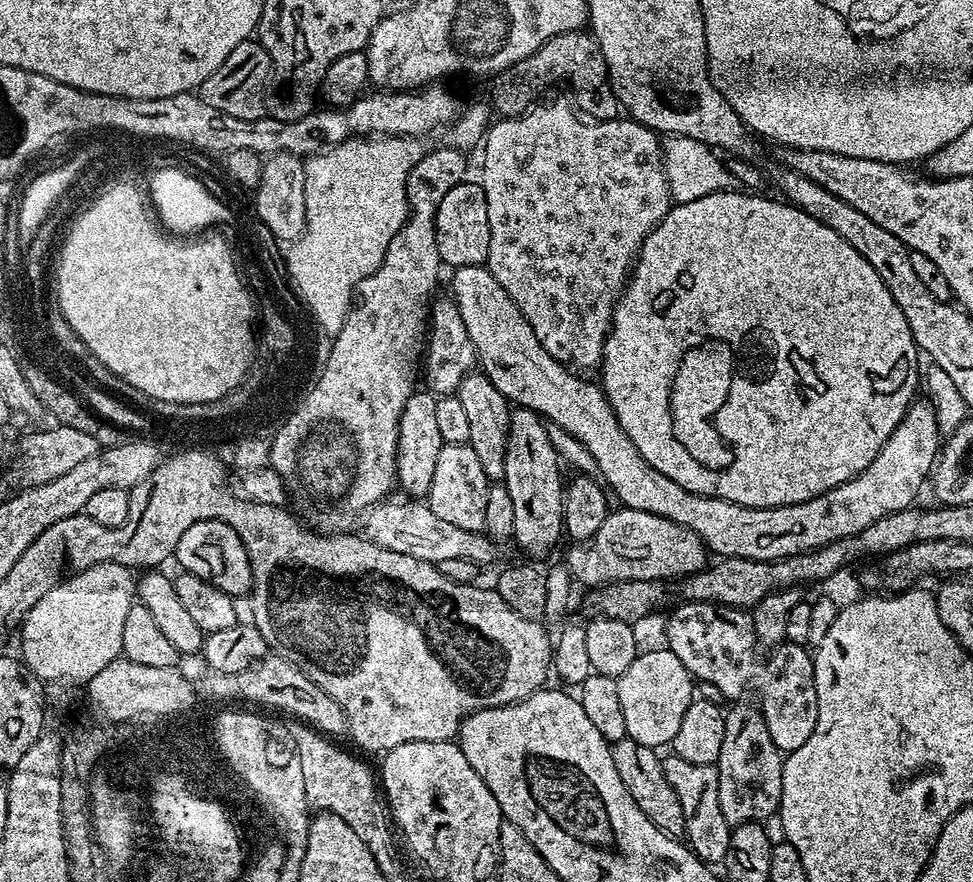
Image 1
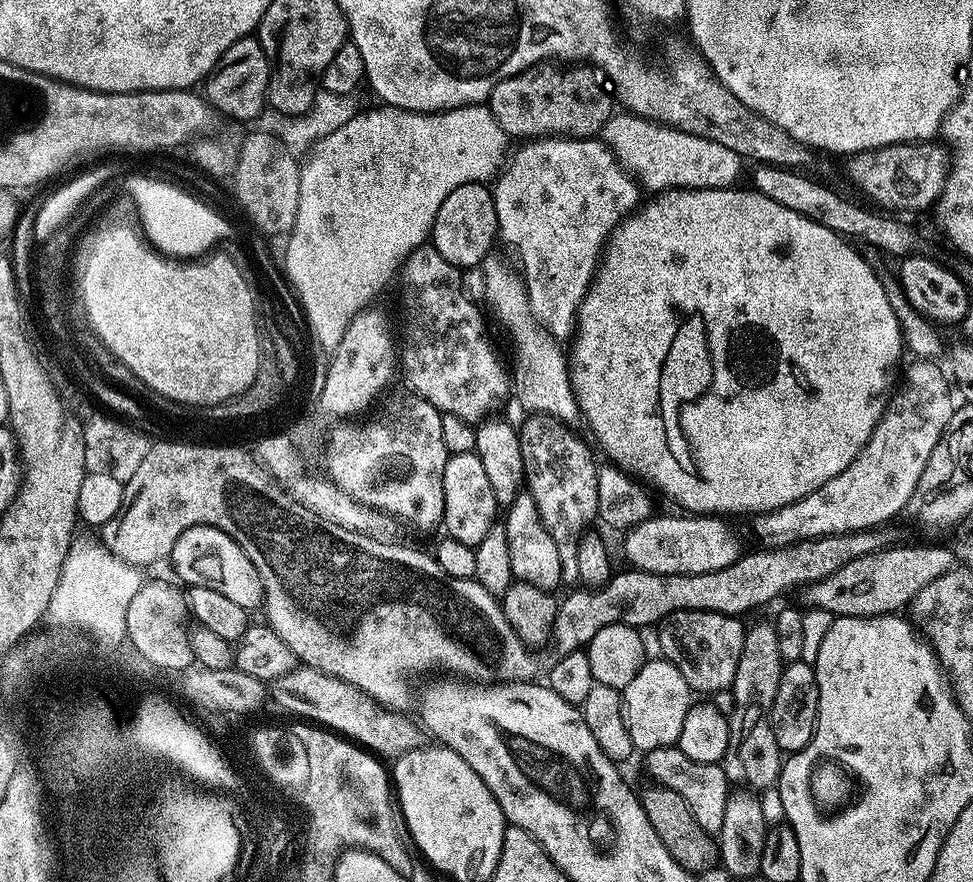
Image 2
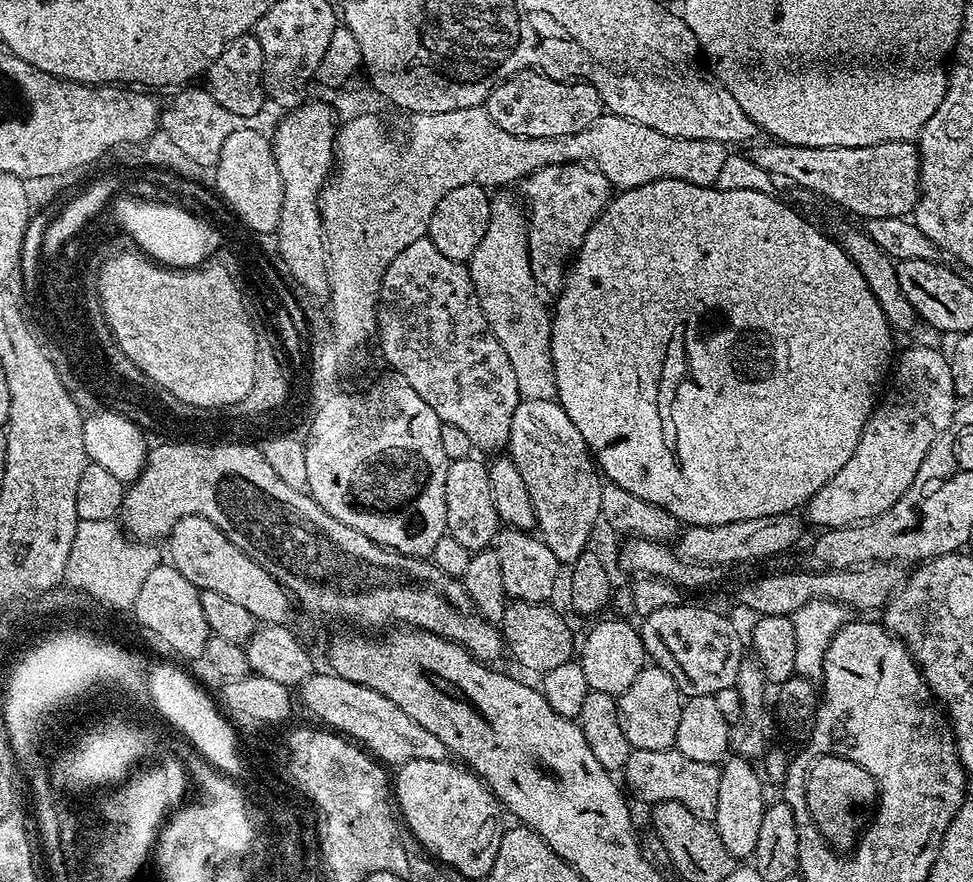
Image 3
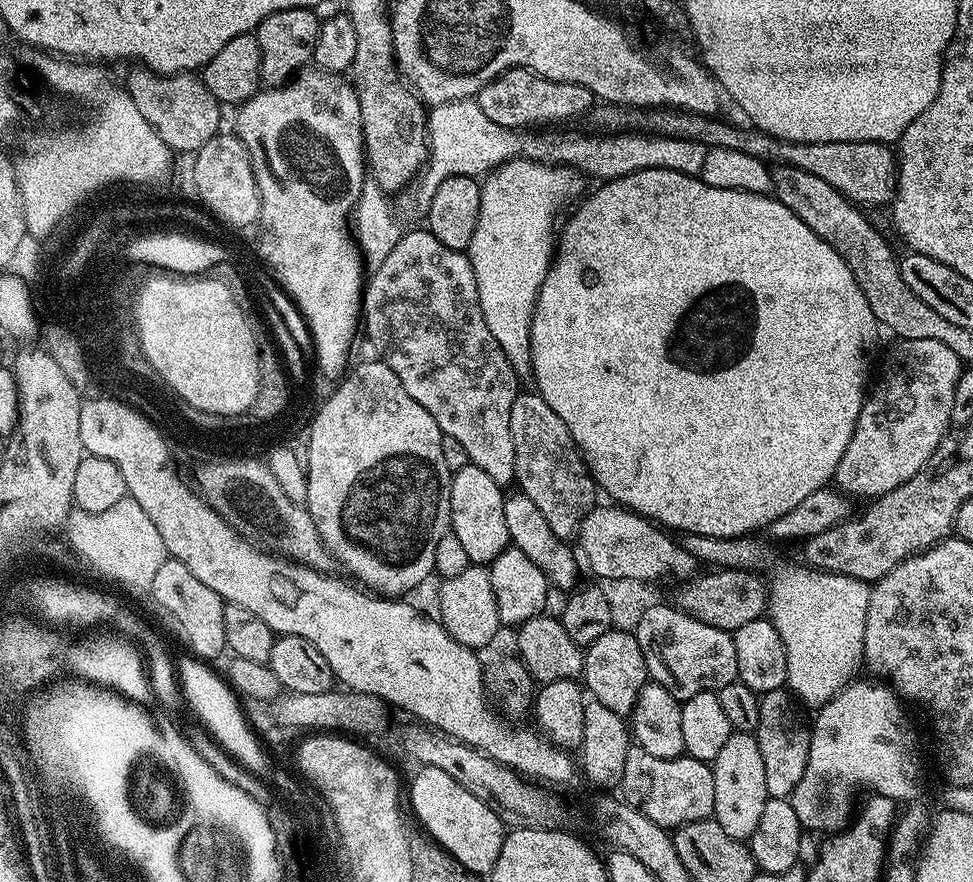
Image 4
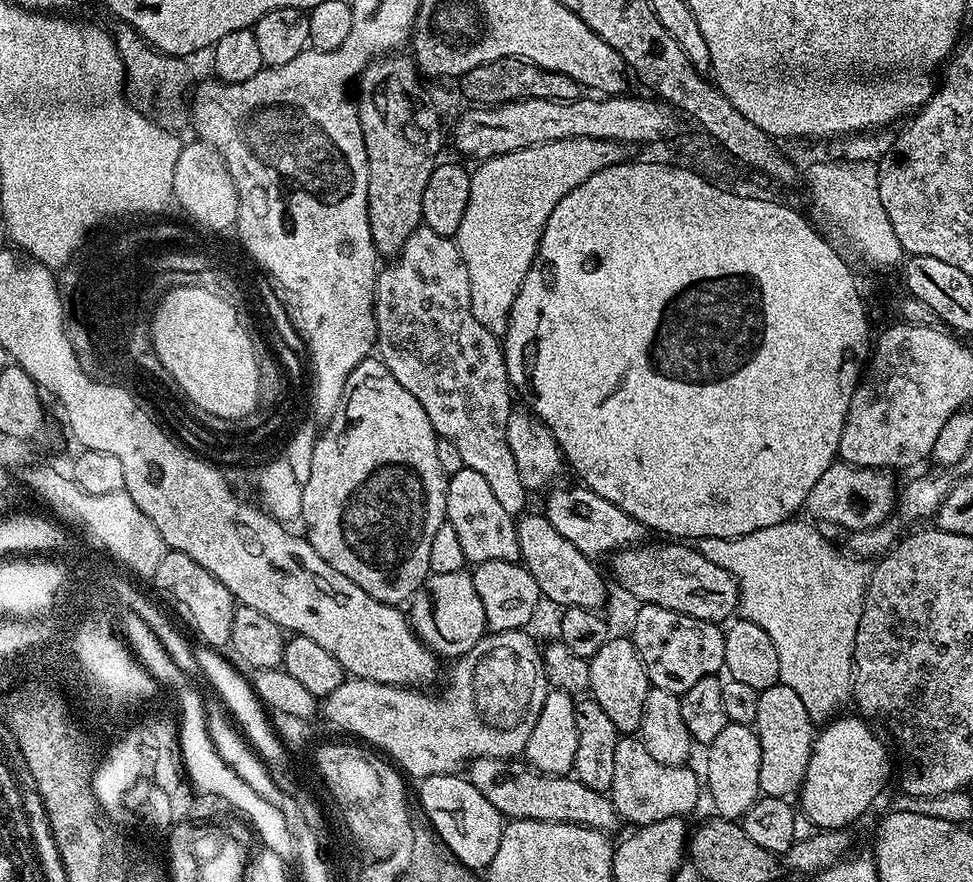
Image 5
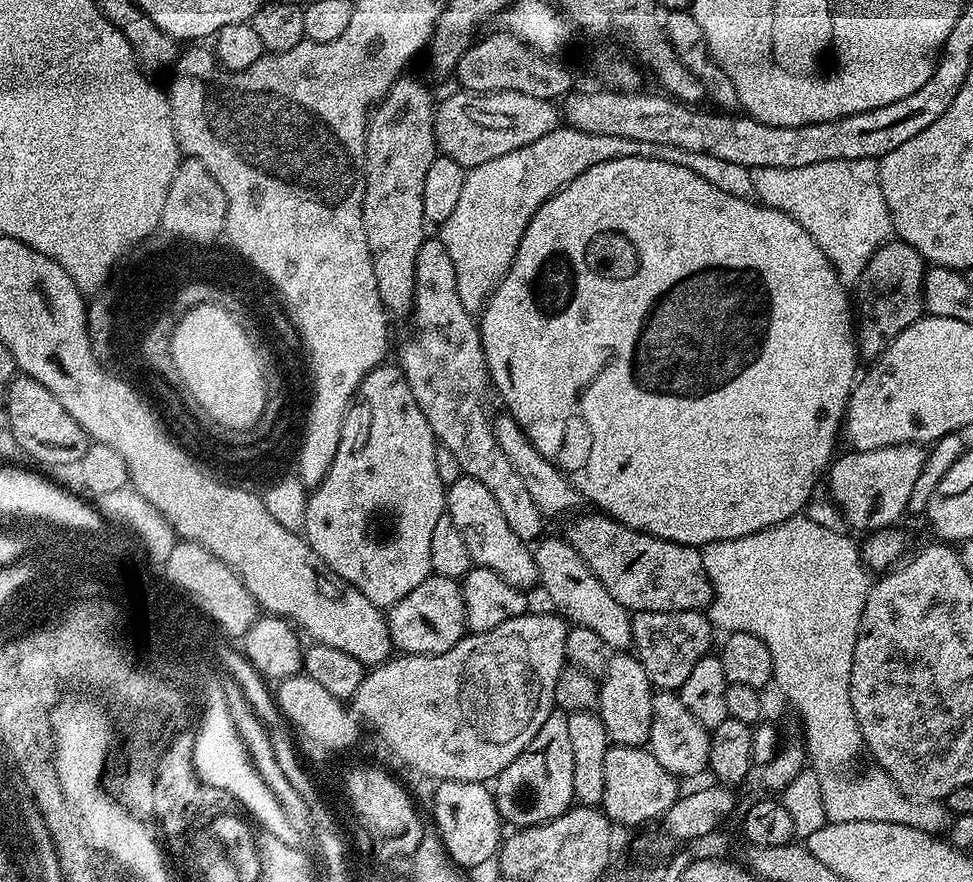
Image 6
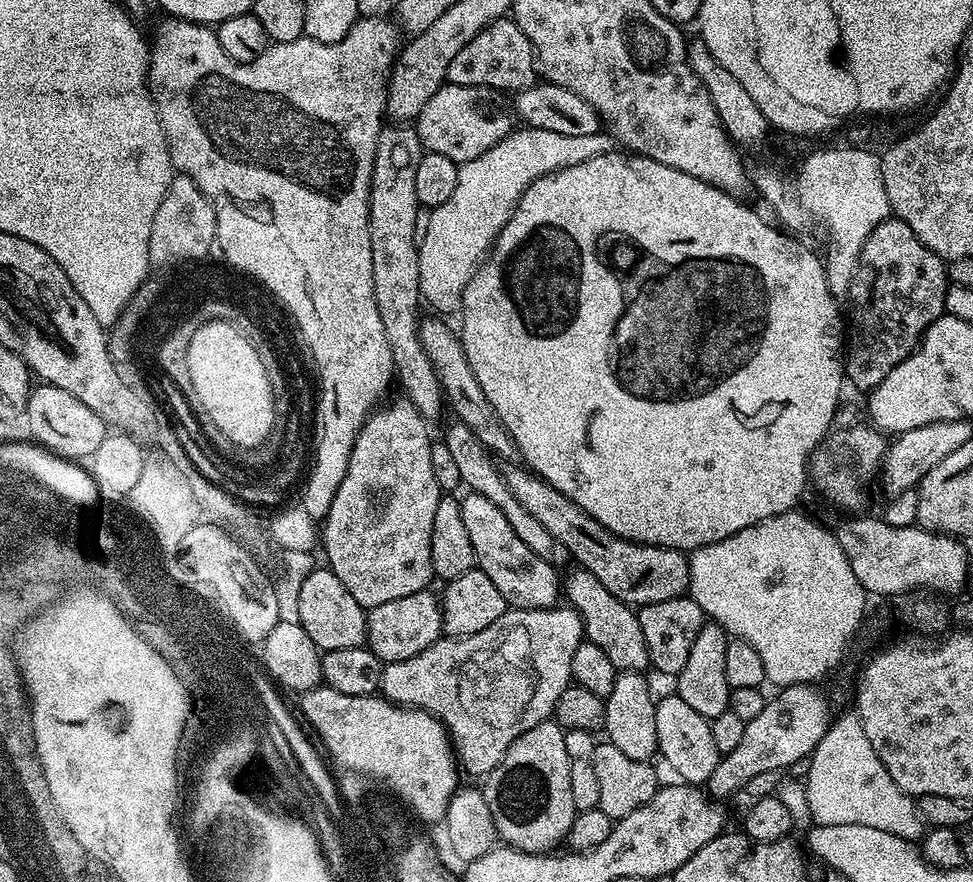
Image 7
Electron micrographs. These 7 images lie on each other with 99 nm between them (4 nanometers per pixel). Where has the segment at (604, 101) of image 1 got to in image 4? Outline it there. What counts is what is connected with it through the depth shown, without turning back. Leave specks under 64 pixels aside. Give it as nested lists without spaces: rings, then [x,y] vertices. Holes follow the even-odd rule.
[[[507,68],[500,76],[495,76],[475,96],[476,105],[486,114],[486,118],[517,130],[528,130],[531,124],[564,124],[567,120],[587,117],[594,107],[594,97],[586,86],[578,86],[565,80],[551,80],[530,68]]]

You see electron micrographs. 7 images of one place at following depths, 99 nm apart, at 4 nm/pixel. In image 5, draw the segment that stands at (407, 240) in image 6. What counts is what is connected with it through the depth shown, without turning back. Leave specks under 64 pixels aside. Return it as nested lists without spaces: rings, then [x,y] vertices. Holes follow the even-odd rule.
[[[389,54],[372,60],[358,77],[358,111],[368,163],[370,234],[381,257],[399,256],[402,246],[406,246],[406,238],[421,227],[422,194],[426,191],[426,182],[430,182],[430,174],[436,169],[440,143],[446,140],[446,132],[440,129],[440,112],[423,82],[415,59],[408,54]]]

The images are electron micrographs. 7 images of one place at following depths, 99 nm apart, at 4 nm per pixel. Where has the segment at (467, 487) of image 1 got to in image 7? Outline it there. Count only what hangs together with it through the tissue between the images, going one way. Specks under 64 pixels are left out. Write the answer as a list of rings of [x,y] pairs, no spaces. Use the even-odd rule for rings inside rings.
[[[468,492],[459,497],[459,502],[462,522],[466,525],[466,534],[470,537],[470,546],[474,546],[476,568],[482,574],[486,574],[490,582],[494,582],[498,594],[502,594],[504,601],[513,608],[553,607],[559,601],[556,599],[561,599],[562,596],[562,580],[559,575],[556,577],[557,569],[554,565],[549,560],[538,558],[538,554],[534,554],[534,550],[530,550],[530,546],[526,546],[526,542],[522,542],[522,538],[514,534],[514,530],[510,530],[510,522],[506,522],[506,514],[502,514],[502,510],[498,510],[498,506],[490,502],[490,498],[482,498],[482,494],[477,492]]]

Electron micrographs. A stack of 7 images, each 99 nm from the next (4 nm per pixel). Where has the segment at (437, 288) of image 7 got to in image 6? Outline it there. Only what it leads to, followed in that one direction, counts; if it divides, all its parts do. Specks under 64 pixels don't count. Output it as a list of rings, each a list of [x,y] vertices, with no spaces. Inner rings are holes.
[[[567,126],[555,128],[528,146],[515,148],[510,154],[502,154],[502,158],[490,158],[490,162],[482,162],[482,166],[467,169],[462,194],[450,218],[439,225],[438,239],[446,246],[450,262],[454,262],[458,298],[468,312],[479,313],[488,295],[508,273],[518,242],[537,210],[555,192],[578,178],[578,174],[590,170],[590,166],[598,166],[598,162],[610,162],[614,158],[650,158],[686,166],[732,197],[747,199],[753,195],[750,169],[738,163],[662,142],[638,142],[634,138],[614,138],[614,134],[586,134]]]

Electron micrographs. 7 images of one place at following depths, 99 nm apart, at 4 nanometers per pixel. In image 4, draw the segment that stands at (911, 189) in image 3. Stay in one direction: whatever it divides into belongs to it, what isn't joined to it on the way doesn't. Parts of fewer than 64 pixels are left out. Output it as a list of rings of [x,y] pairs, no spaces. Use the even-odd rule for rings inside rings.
[[[596,106],[590,113],[590,120],[600,130],[636,130],[669,136],[670,138],[686,138],[705,144],[708,149],[725,147],[728,150],[740,150],[752,158],[764,161],[768,166],[785,164],[791,168],[804,170],[806,174],[814,174],[834,186],[847,200],[857,206],[880,208],[891,205],[896,194],[897,157],[887,143],[859,140],[858,142],[806,142],[796,144],[793,140],[779,140],[760,131],[755,126],[735,128],[721,118],[696,116],[692,112],[679,110],[629,110],[619,106]]]

